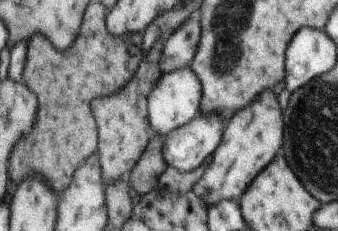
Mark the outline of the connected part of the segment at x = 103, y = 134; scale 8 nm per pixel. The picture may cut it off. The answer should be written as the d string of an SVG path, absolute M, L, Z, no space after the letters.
M156 40L152 48L144 54L134 76L122 89L108 96L95 98L90 104L91 114L95 118L99 134L96 152L100 158L103 182L110 184L118 178L128 176L147 145L150 144L150 138L154 132L147 116L147 96L160 78L160 72L158 72L158 58L162 58L160 50L163 50L163 41Z

